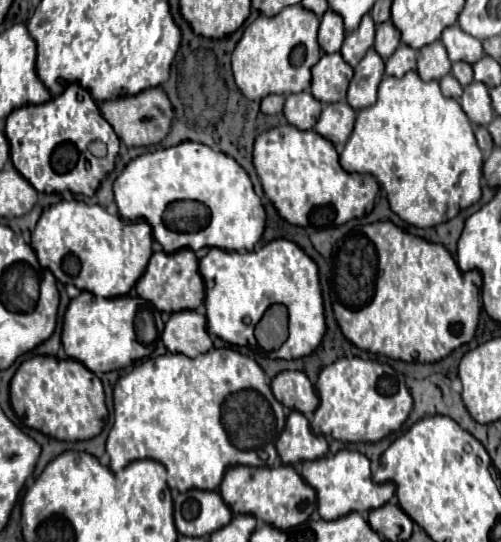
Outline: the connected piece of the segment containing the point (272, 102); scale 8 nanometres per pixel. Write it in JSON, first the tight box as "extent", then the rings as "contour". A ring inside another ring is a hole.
{"extent":[262,95,284,115],"contour":[[[268,95],[262,99],[262,113],[266,115],[276,115],[276,113],[282,113],[282,107],[284,107],[284,97],[282,95]]]}

